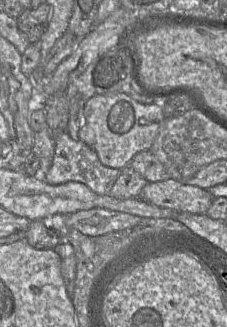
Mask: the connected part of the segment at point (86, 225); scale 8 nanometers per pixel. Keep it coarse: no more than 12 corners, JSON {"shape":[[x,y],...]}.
{"shape":[[105,208],[55,214],[43,224],[99,236],[139,224],[142,217]]}

